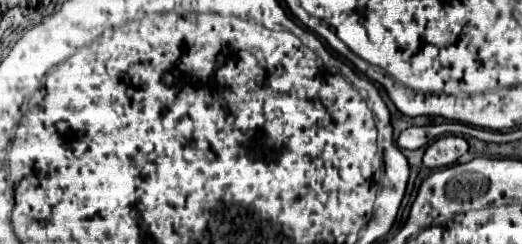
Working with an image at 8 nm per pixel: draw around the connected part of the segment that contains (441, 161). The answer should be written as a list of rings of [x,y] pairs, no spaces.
[[[442,136],[426,148],[424,166],[444,168],[444,166],[454,164],[466,152],[468,152],[468,142],[462,136]]]

